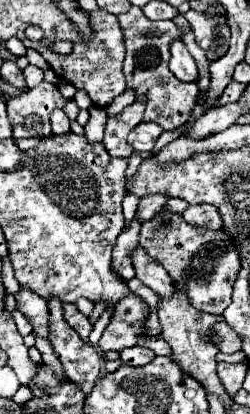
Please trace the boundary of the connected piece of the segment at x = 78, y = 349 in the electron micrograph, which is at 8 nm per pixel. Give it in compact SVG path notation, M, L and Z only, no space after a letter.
M58 299L48 301L50 307L50 343L64 365L64 373L86 395L92 391L100 373L100 355L80 337L62 317L62 303Z

